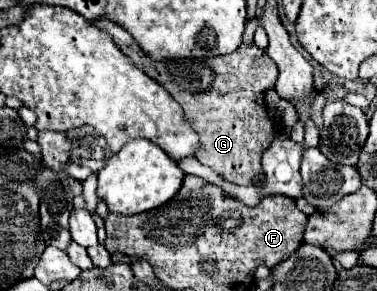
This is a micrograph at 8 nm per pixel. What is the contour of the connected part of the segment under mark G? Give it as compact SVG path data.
M98 20L94 22L98 28L106 30L114 42L120 46L120 50L132 58L132 62L138 64L140 70L144 70L150 78L158 80L174 98L176 102L182 106L184 114L188 116L188 122L192 124L192 128L200 134L200 156L196 156L202 164L210 166L212 170L216 170L218 174L222 174L228 182L240 184L240 186L250 186L256 184L260 180L264 180L264 170L262 170L262 154L264 150L272 144L272 140L278 134L278 128L270 122L268 112L266 112L266 104L264 104L264 92L268 88L274 86L276 78L278 78L278 68L276 64L272 64L272 60L266 56L266 50L260 50L258 46L240 46L236 52L232 54L224 54L224 56L214 56L214 58L192 58L192 60L162 60L156 62L150 56L144 54L144 50L134 42L134 38L120 28L118 24L110 22L110 20Z

